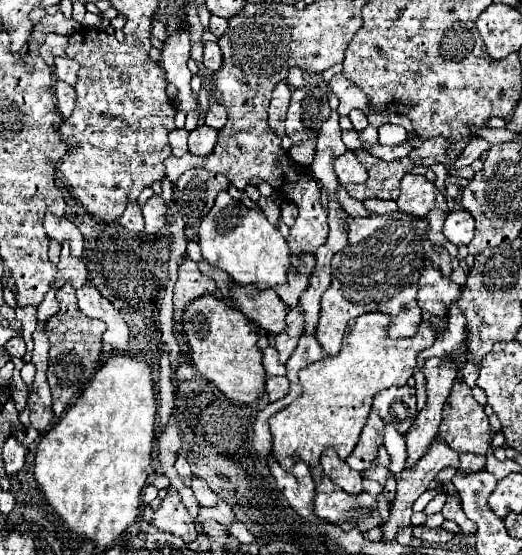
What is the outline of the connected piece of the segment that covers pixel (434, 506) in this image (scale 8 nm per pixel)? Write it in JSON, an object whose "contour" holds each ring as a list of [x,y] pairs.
{"contour":[[[440,492],[440,494],[436,494],[430,502],[428,502],[427,506],[423,510],[423,512],[429,516],[430,514],[436,514],[442,510],[442,506],[444,506],[444,502],[446,502],[446,494],[444,492]]]}

